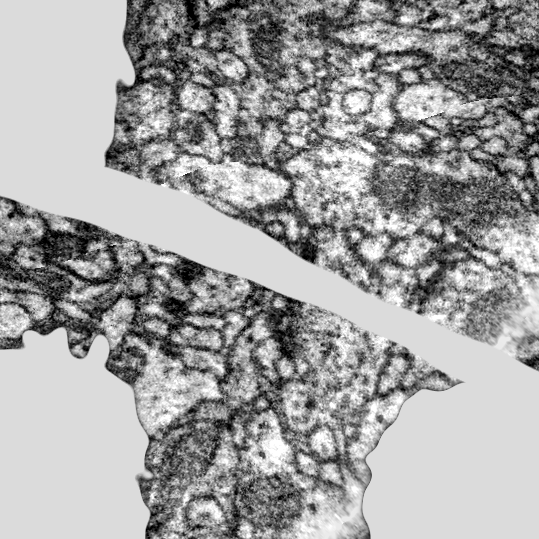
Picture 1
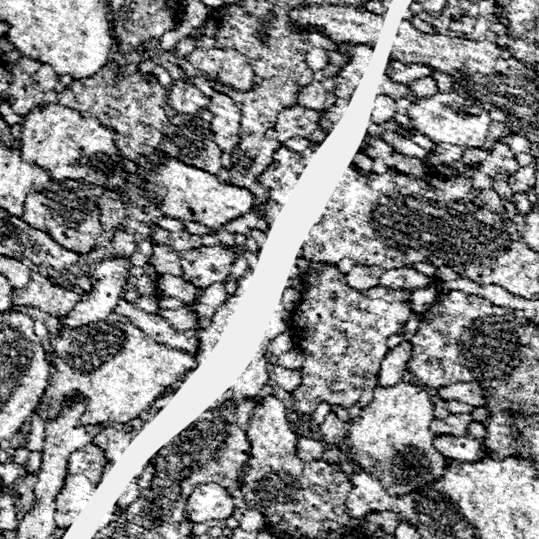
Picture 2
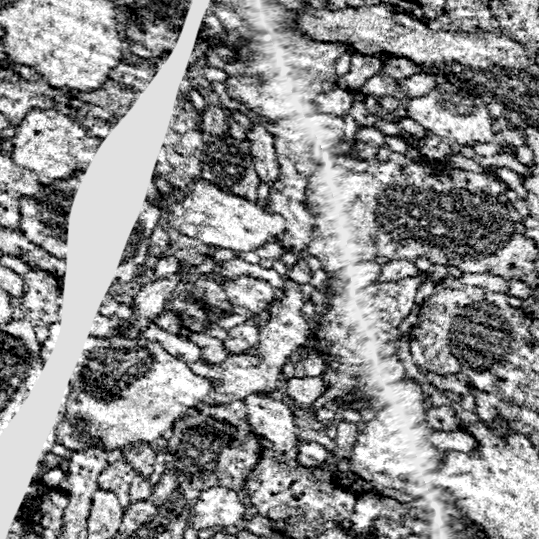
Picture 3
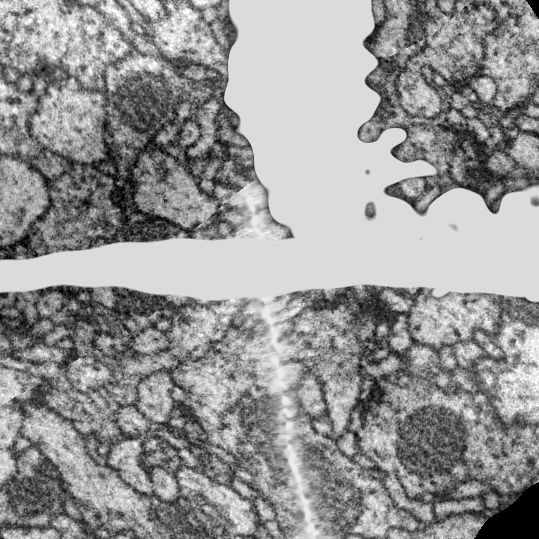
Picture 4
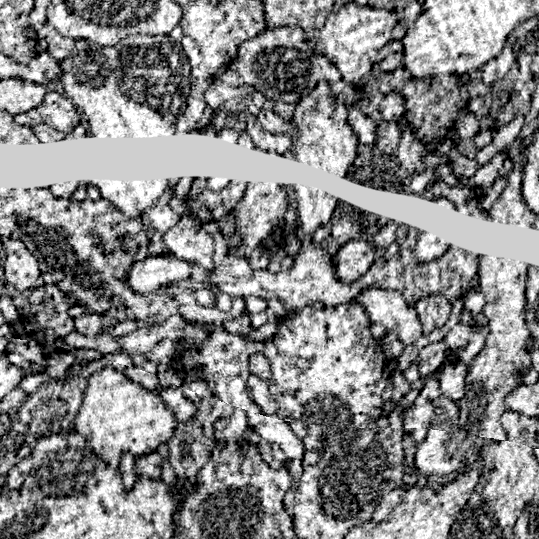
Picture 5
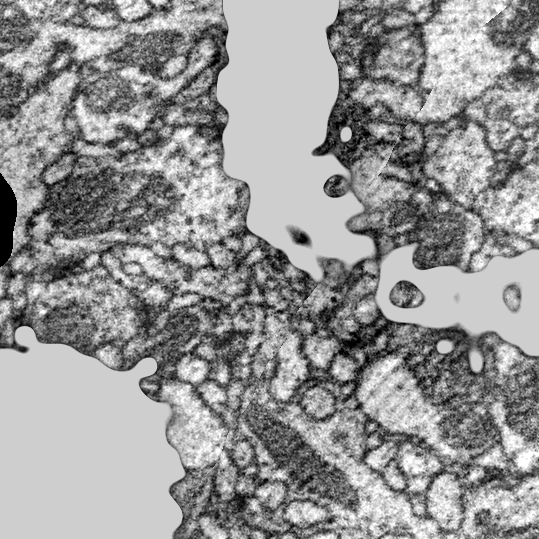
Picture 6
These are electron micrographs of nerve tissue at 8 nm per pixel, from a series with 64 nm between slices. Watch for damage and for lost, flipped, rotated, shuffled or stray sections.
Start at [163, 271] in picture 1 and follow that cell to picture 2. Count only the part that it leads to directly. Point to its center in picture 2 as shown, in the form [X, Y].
[166, 261]

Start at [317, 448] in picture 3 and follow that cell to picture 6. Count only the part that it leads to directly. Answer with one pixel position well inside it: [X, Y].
[242, 455]

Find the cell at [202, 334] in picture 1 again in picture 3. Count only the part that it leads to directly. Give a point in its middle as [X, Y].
[214, 351]

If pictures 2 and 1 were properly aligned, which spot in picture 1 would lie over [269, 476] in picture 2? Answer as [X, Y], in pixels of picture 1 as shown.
[265, 486]

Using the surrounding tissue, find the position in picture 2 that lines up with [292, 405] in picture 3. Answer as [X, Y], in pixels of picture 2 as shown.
[281, 396]

